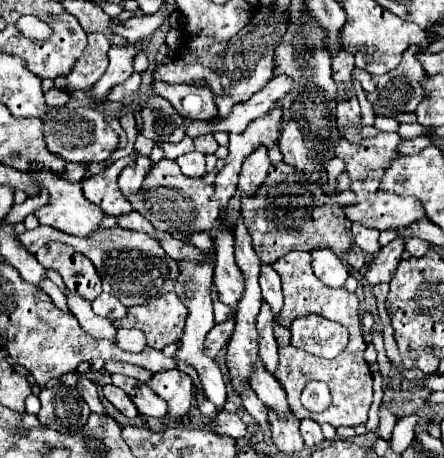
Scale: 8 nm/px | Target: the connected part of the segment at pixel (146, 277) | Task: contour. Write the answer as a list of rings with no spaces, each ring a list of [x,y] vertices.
[[[37,226],[35,230],[25,230],[25,232],[17,234],[17,240],[31,254],[35,254],[43,244],[53,242],[53,240],[75,246],[81,254],[85,254],[95,264],[95,268],[103,280],[103,290],[117,296],[125,306],[139,306],[139,304],[149,302],[149,298],[157,298],[161,294],[173,292],[173,286],[181,272],[177,260],[169,258],[167,252],[161,248],[161,244],[155,238],[151,238],[145,232],[125,230],[119,226],[101,230],[101,236],[89,236],[89,240],[81,240],[79,236],[65,234],[65,232],[49,228],[49,226]]]

